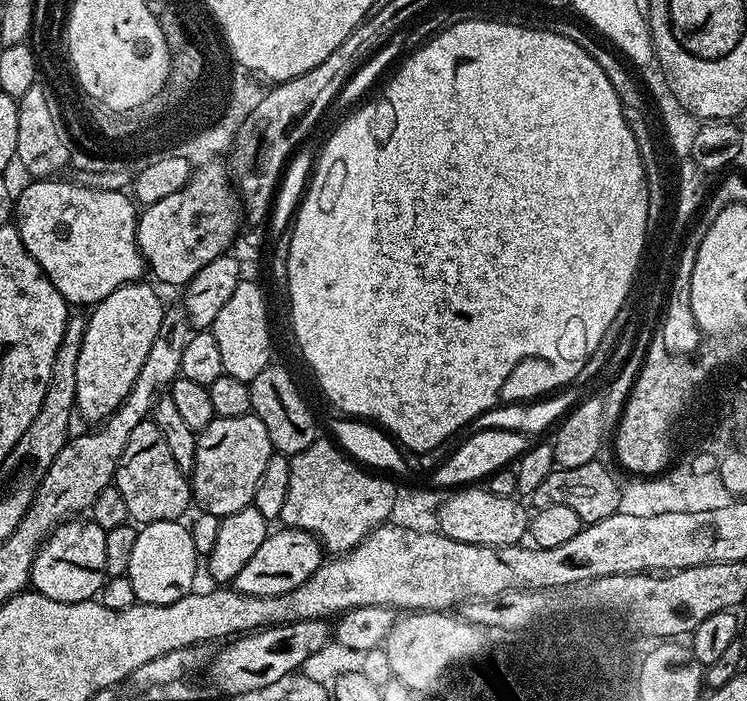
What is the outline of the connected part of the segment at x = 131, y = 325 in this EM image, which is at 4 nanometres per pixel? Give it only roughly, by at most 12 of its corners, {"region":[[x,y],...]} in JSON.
{"region":[[145,282],[95,305],[75,411],[103,422],[130,394],[166,304]]}

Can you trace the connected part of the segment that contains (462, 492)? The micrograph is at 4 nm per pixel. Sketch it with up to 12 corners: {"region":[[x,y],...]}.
{"region":[[464,486],[439,505],[458,542],[519,544],[530,512],[516,498]]}

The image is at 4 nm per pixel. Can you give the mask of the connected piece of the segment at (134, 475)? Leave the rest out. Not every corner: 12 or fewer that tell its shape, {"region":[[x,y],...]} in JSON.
{"region":[[134,426],[114,487],[141,525],[180,520],[189,477],[162,430]]}

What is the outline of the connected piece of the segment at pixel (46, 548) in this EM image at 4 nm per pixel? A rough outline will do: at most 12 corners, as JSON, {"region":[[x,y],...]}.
{"region":[[73,518],[48,535],[31,587],[54,602],[93,599],[106,531]]}

